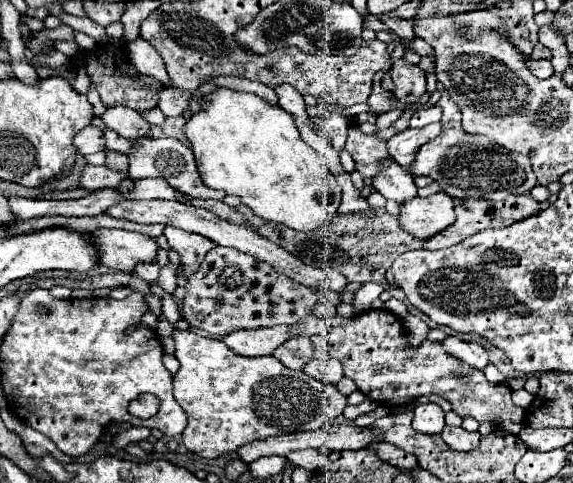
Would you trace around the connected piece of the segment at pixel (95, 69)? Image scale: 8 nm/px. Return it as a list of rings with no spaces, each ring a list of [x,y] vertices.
[[[95,43],[95,47],[91,51],[81,51],[77,53],[69,65],[73,69],[77,69],[79,65],[85,65],[85,71],[91,79],[91,83],[95,85],[95,89],[99,91],[101,95],[101,101],[107,105],[107,107],[115,107],[115,105],[123,105],[123,107],[131,107],[135,109],[137,113],[145,113],[149,109],[155,109],[157,103],[159,103],[159,91],[163,89],[163,85],[155,79],[155,77],[147,77],[147,75],[141,75],[131,59],[129,59],[129,53],[125,47],[115,47],[115,45],[109,45],[109,43]]]

